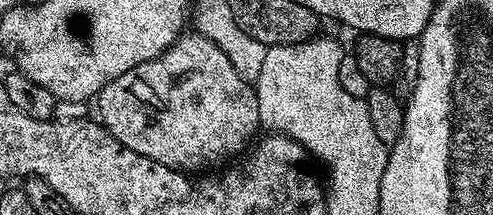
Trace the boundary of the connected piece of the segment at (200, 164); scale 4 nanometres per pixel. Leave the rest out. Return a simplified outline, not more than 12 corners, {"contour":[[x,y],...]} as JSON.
{"contour":[[182,34],[97,95],[119,144],[182,172],[262,129],[254,83]]}

